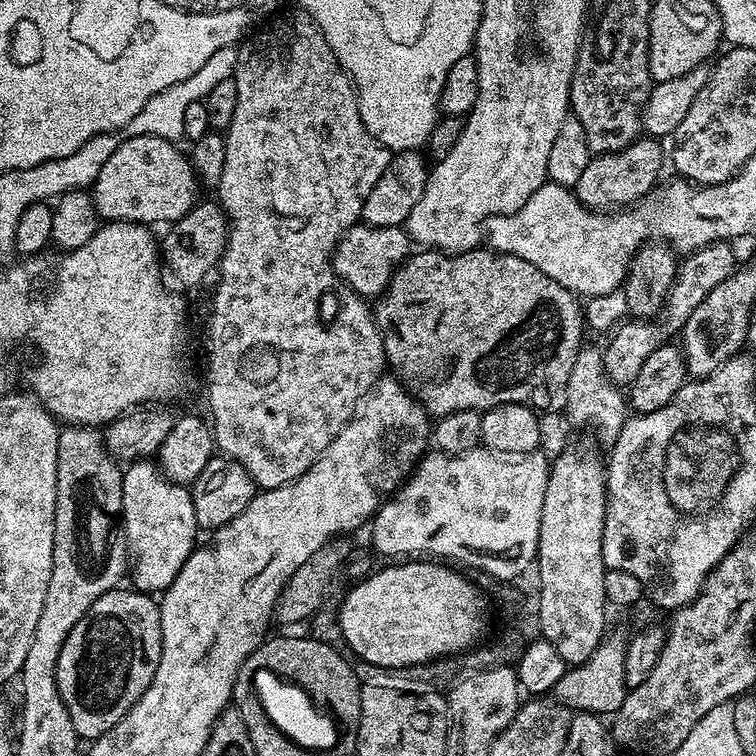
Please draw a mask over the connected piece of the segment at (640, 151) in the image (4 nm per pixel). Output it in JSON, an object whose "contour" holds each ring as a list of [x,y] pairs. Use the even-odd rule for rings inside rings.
{"contour":[[[637,138],[620,152],[593,155],[582,178],[578,178],[574,189],[576,197],[587,208],[602,213],[624,210],[636,201],[643,200],[657,187],[659,180],[656,179],[660,176],[660,167],[666,164],[665,149],[663,152],[656,144],[659,143],[652,138]]]}

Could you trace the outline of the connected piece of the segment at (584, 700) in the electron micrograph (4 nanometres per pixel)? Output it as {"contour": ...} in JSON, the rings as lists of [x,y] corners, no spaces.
{"contour":[[[609,631],[600,641],[598,650],[586,662],[571,665],[552,687],[551,695],[572,712],[595,712],[604,718],[622,706],[629,689],[626,686],[626,636]]]}

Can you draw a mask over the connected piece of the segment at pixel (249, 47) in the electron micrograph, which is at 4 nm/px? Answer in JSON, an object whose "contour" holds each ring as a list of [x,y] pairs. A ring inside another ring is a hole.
{"contour":[[[285,6],[273,12],[251,34],[245,35],[242,43],[236,48],[234,79],[238,86],[238,106],[234,106],[234,118],[224,136],[226,163],[222,166],[222,178],[218,185],[218,203],[228,216],[228,241],[218,265],[220,281],[217,282],[216,293],[212,296],[210,328],[216,331],[216,356],[210,352],[206,356],[206,370],[212,373],[212,399],[206,402],[206,408],[208,412],[216,408],[215,414],[210,416],[210,423],[215,432],[217,449],[225,457],[239,462],[250,474],[257,489],[267,490],[297,480],[302,473],[310,470],[312,463],[323,454],[326,446],[330,446],[330,442],[334,442],[334,438],[348,425],[357,411],[362,400],[360,388],[371,389],[385,371],[384,343],[380,337],[380,328],[376,324],[373,309],[369,305],[367,308],[364,305],[367,303],[361,297],[351,290],[344,290],[340,296],[340,309],[329,324],[320,321],[319,308],[324,292],[330,291],[338,284],[338,277],[332,268],[332,252],[341,236],[361,219],[366,196],[386,170],[390,153],[366,130],[360,117],[360,101],[356,99],[356,86],[352,83],[352,77],[344,71],[334,50],[330,50],[319,26],[314,22],[314,18],[310,18],[305,8]],[[224,368],[268,368],[268,376],[272,376],[272,368],[280,368],[280,416],[276,416],[276,388],[272,388],[272,392],[264,392],[264,388],[260,388],[260,392],[252,392],[252,388],[244,392],[244,388],[232,388],[232,384],[216,384],[216,380],[224,380]],[[268,420],[272,420],[272,436],[276,436],[276,424],[280,424],[280,444],[272,440],[272,452],[256,452],[256,448],[248,452],[247,447],[241,447],[244,440],[252,444],[252,436],[256,436],[256,424],[268,424]]]}

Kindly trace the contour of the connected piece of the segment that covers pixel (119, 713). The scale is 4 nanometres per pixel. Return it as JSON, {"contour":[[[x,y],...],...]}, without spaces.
{"contour":[[[131,586],[111,588],[70,630],[70,638],[62,646],[62,654],[58,654],[58,694],[62,694],[62,702],[66,702],[66,710],[70,710],[70,722],[74,726],[77,737],[81,741],[91,742],[106,734],[118,723],[126,713],[135,706],[138,698],[150,686],[154,674],[158,670],[158,662],[162,654],[162,618],[160,605],[147,592],[138,592]]]}

